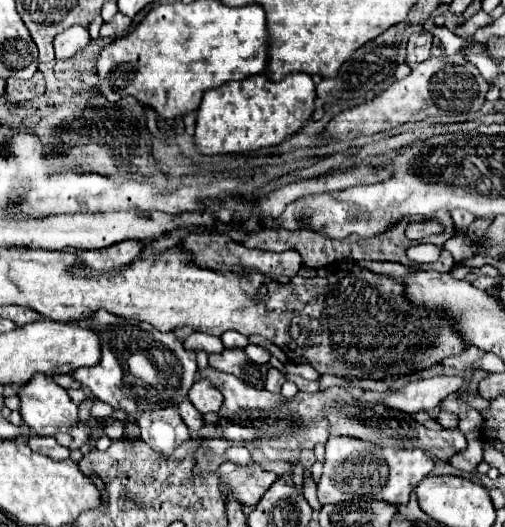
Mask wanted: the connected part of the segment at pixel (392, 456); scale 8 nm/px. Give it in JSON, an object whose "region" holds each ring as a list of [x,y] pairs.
{"region":[[[330,436],[326,442],[324,472],[318,480],[318,500],[320,504],[340,504],[370,498],[384,500],[394,506],[408,504],[410,492],[418,486],[424,476],[432,472],[432,468],[434,460],[420,448],[380,448],[358,438]]]}

